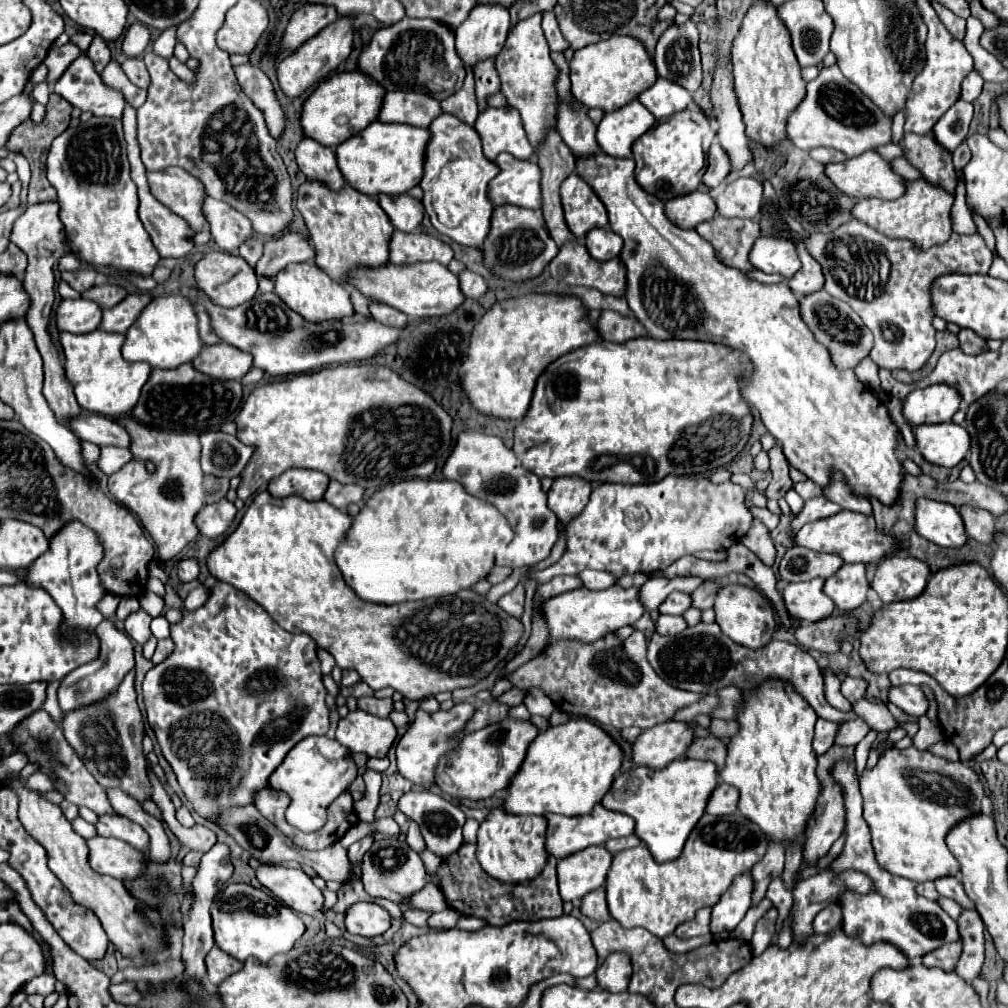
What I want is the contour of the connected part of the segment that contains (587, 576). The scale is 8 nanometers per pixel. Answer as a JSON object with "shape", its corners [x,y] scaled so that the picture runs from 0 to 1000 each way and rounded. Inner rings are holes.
{"shape":[[[576,566],[574,574],[578,576],[578,582],[586,584],[586,586],[594,586],[594,584],[602,584],[610,578],[608,570],[596,568],[596,566]]]}

